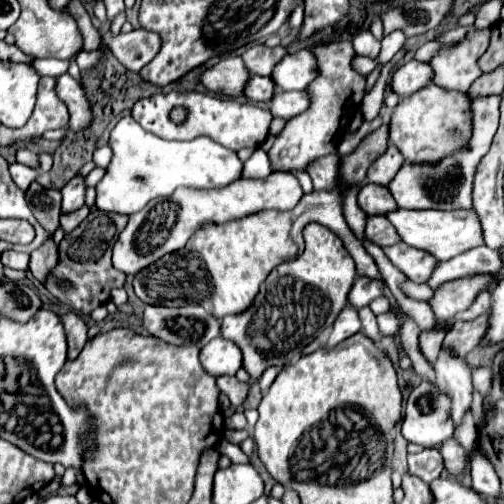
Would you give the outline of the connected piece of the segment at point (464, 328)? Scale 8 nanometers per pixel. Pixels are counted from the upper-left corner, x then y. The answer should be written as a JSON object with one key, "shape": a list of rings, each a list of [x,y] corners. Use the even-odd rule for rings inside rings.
{"shape":[[[479,316],[471,322],[457,320],[453,330],[447,334],[443,348],[451,350],[459,358],[465,358],[479,344],[485,330],[487,330],[487,316]]]}

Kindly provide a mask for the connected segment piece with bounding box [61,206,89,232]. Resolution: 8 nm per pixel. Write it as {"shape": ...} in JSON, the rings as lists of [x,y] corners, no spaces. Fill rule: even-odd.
{"shape":[[[87,206],[77,208],[75,212],[67,212],[67,214],[63,214],[63,216],[61,216],[61,228],[63,228],[65,232],[71,232],[75,226],[81,224],[81,220],[83,220],[87,214],[89,214],[89,208],[87,208]]]}

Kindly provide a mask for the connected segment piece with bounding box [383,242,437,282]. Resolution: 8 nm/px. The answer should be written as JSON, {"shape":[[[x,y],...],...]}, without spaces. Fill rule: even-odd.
{"shape":[[[405,242],[385,246],[383,252],[413,282],[425,282],[427,276],[431,276],[431,268],[435,268],[437,264],[437,260],[429,252],[407,246]]]}

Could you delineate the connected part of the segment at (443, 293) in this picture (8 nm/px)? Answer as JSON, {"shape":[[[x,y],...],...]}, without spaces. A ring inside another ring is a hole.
{"shape":[[[475,276],[475,280],[455,280],[435,290],[433,298],[429,300],[429,306],[433,308],[437,320],[451,320],[457,312],[467,310],[473,304],[475,296],[479,294],[479,288],[491,290],[491,286],[493,276]]]}

